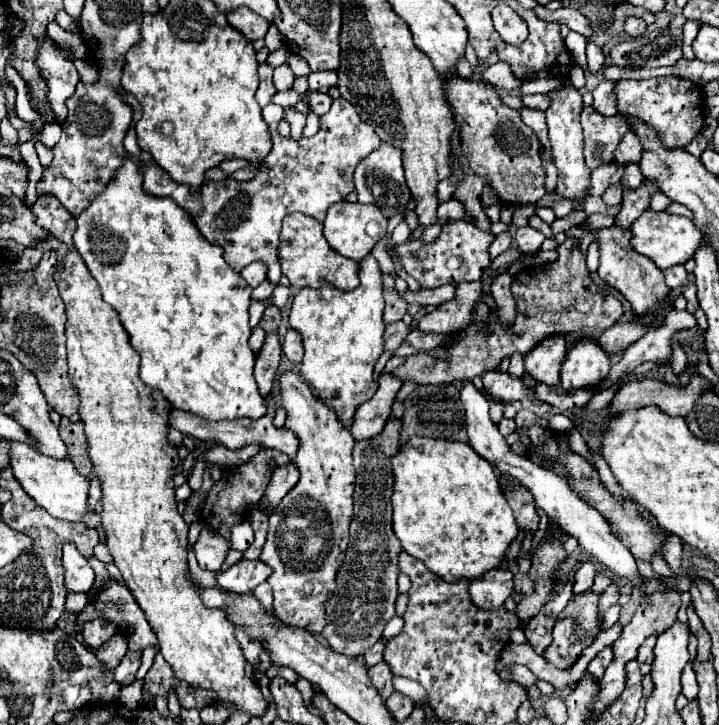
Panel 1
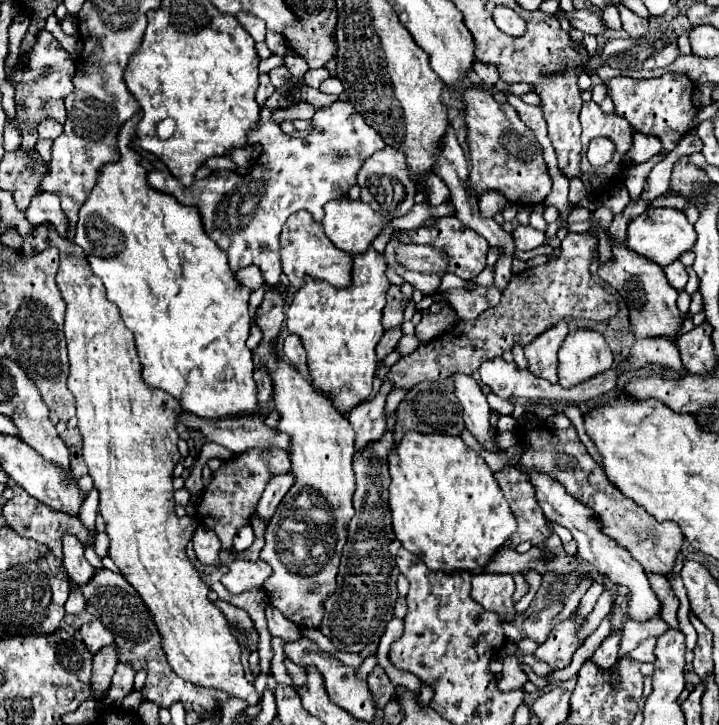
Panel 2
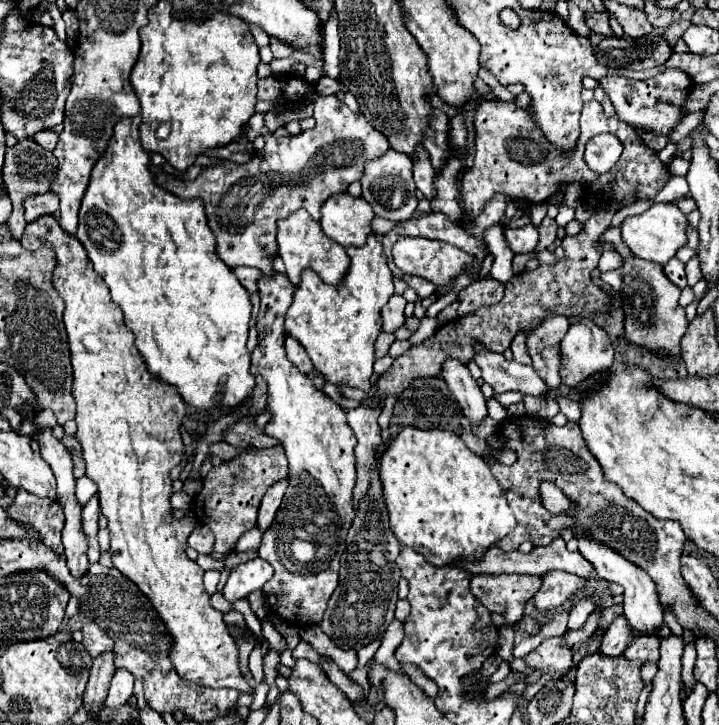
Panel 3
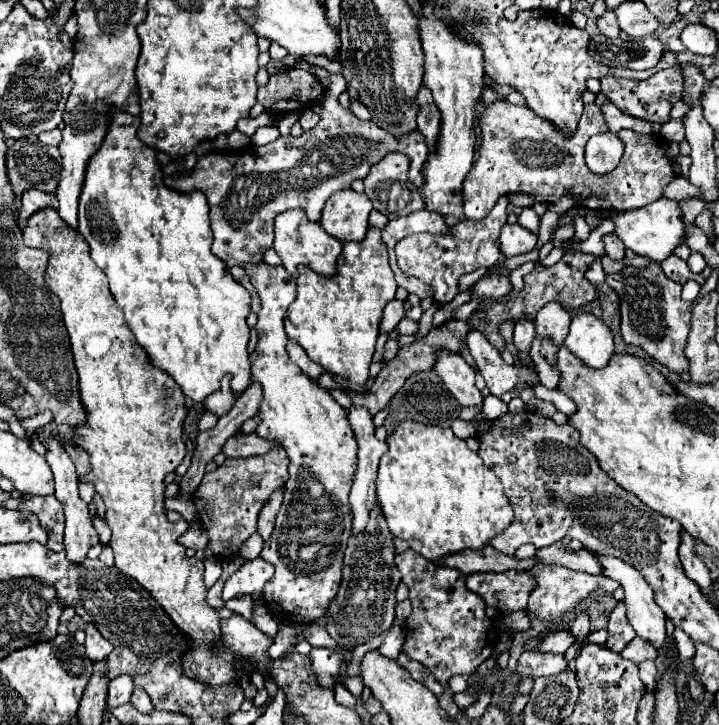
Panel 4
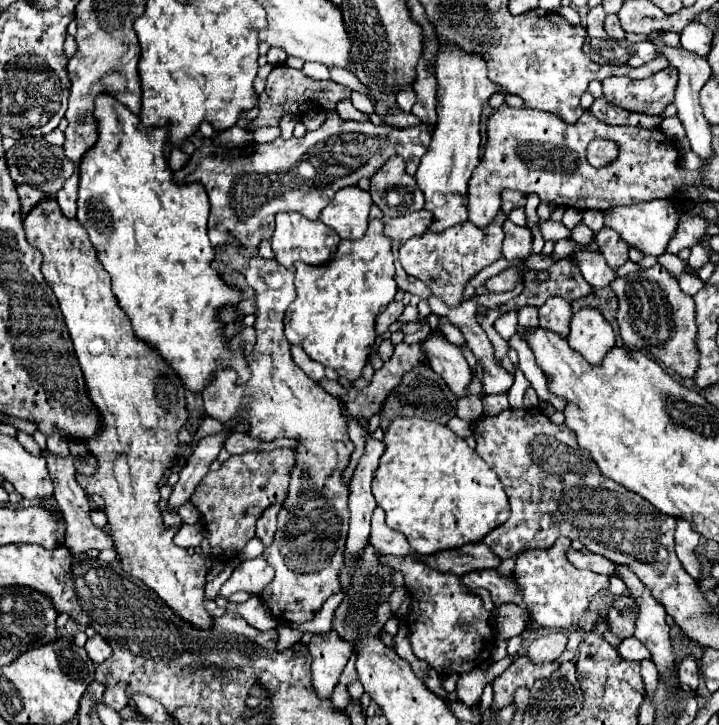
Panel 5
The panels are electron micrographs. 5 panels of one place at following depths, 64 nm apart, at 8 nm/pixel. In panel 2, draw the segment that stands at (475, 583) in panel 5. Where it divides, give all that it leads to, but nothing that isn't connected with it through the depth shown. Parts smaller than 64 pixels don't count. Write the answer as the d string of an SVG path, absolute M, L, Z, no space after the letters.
M474 574L472 576L472 598L490 612L516 614L514 608L514 578L510 574Z

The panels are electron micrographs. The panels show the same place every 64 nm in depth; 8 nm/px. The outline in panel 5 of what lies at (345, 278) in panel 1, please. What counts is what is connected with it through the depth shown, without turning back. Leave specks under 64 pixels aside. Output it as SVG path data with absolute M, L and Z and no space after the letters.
M288 212L288 214L276 216L276 230L272 234L272 252L276 256L276 262L288 270L298 260L302 260L306 264L326 264L330 260L330 256L336 252L338 242L340 242L340 236L336 236L336 232L332 232L322 220L312 222L298 212Z

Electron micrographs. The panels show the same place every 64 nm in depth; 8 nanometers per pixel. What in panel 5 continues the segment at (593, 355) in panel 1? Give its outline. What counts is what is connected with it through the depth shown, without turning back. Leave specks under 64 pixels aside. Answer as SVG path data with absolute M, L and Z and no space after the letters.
M580 308L572 316L568 344L590 364L600 364L604 354L614 346L614 330L598 308Z

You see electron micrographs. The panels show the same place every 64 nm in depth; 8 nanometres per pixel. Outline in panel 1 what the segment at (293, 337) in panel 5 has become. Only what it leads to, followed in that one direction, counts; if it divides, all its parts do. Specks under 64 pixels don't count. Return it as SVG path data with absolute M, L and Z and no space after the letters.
M368 254L366 260L360 260L358 276L360 284L350 292L340 292L332 284L302 288L292 302L288 320L290 328L300 332L306 350L300 370L302 378L330 408L336 410L344 426L352 426L356 406L366 402L378 388L372 370L382 354L384 342L382 270L372 254Z

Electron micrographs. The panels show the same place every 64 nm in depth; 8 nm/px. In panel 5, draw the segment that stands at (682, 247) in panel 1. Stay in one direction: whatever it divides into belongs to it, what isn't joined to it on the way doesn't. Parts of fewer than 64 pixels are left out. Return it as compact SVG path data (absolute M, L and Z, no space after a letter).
M650 200L650 202L630 204L630 206L616 206L606 210L604 214L606 214L604 216L606 226L614 228L630 246L642 250L644 254L660 256L666 250L668 240L672 238L682 212L674 200Z

